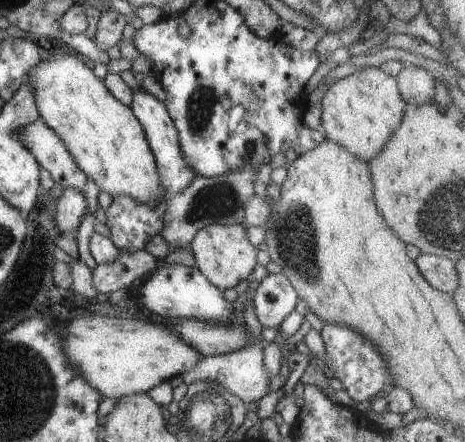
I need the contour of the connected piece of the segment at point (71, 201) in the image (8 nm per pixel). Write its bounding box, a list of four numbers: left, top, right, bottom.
[55,188,87,238]

